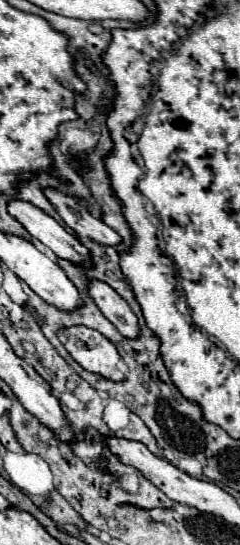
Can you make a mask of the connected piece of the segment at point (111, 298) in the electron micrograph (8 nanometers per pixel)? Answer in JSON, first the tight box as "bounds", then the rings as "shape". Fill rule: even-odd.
{"bounds":[87,279,137,339],"shape":[[[89,279],[87,281],[87,291],[89,297],[97,303],[97,307],[103,311],[103,315],[119,329],[119,333],[127,339],[137,337],[137,317],[129,309],[129,305],[103,281],[99,279]]]}

